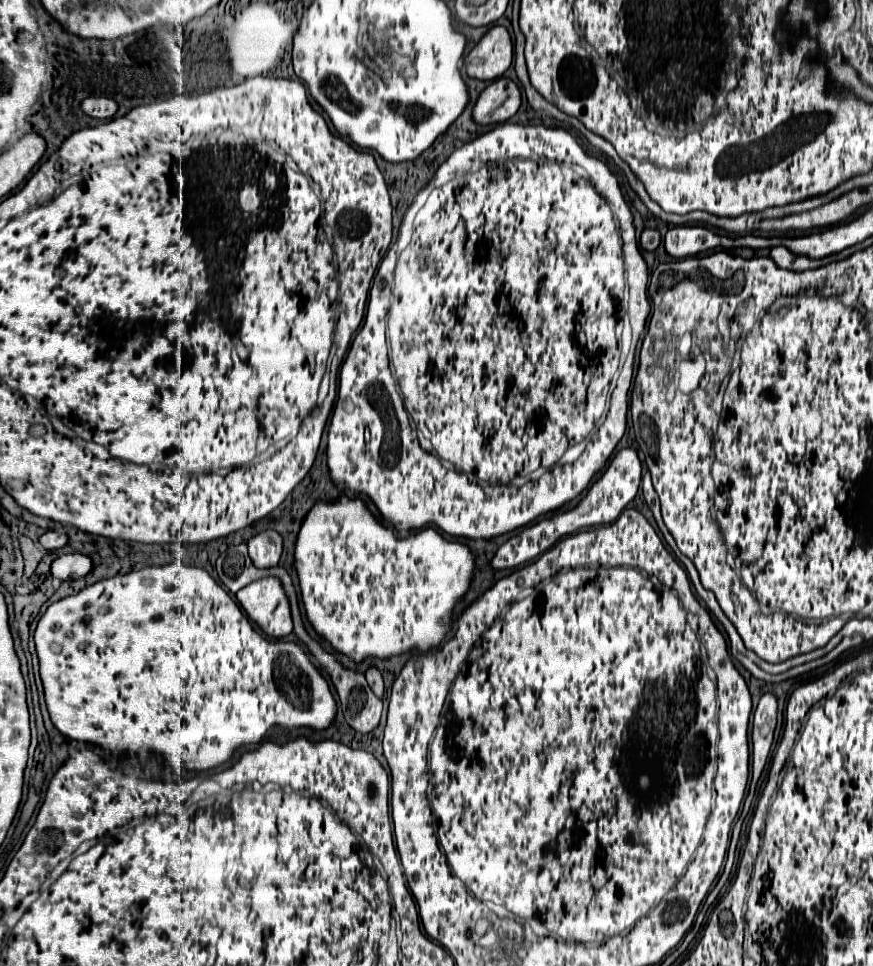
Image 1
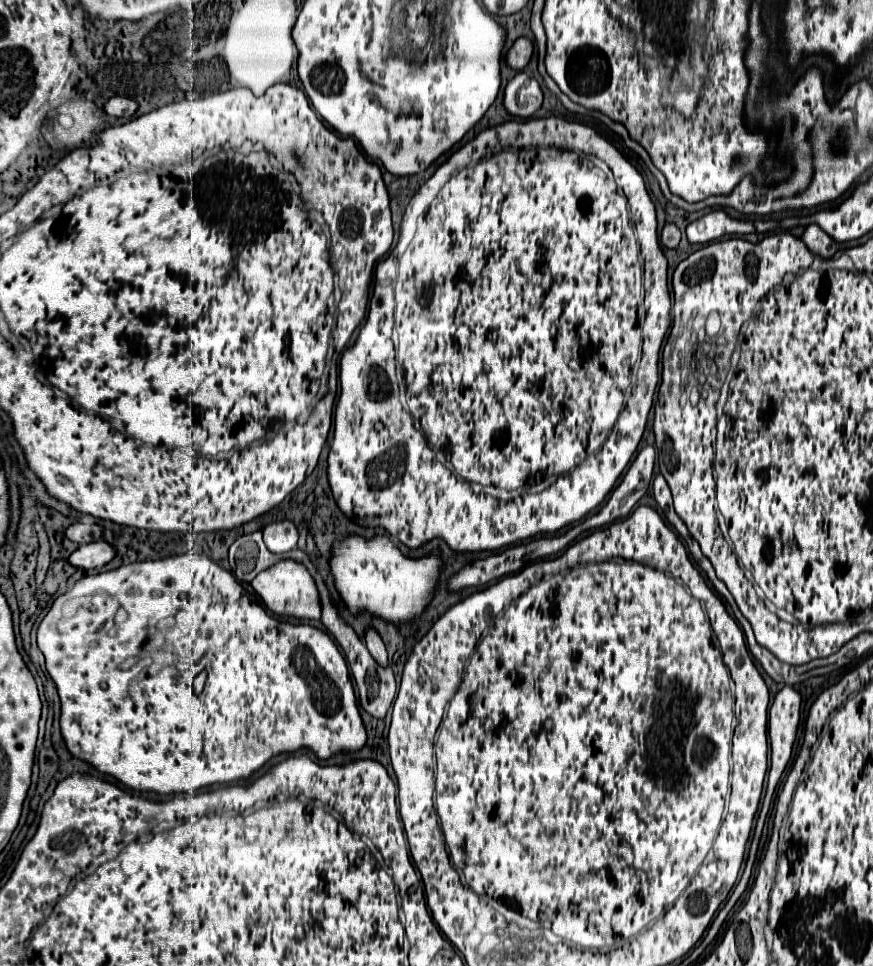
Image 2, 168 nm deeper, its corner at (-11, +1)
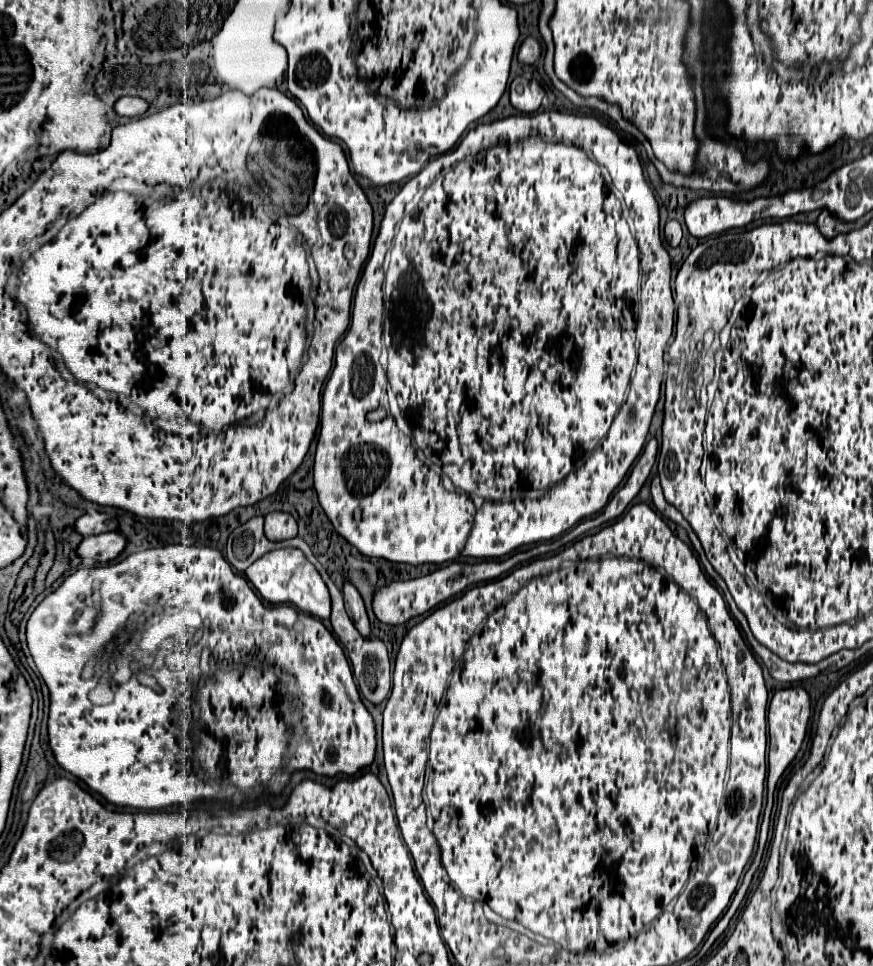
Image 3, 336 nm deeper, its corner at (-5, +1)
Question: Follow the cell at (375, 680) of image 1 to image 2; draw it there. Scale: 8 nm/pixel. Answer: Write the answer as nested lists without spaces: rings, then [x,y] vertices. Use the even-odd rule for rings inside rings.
[[[375,628],[365,630],[365,646],[371,652],[371,656],[377,660],[377,664],[387,666],[387,650],[385,650],[385,644]]]

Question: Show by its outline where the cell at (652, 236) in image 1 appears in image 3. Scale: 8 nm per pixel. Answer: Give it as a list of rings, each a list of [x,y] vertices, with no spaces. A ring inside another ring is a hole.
[[[669,220],[669,222],[665,224],[663,236],[665,236],[665,240],[667,240],[669,246],[673,246],[673,248],[679,246],[679,242],[681,242],[681,224],[679,224],[677,220]]]

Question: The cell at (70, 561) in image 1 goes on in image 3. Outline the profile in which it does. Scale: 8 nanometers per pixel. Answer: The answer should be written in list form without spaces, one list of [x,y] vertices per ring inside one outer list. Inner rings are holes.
[[[105,532],[97,536],[83,538],[77,548],[79,558],[91,558],[99,564],[107,564],[109,560],[117,558],[125,548],[125,538],[119,532]]]

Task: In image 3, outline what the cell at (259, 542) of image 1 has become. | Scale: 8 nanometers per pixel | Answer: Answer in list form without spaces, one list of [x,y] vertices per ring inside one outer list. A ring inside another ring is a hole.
[[[271,512],[265,516],[265,536],[267,540],[281,542],[297,536],[297,522],[291,514]]]

